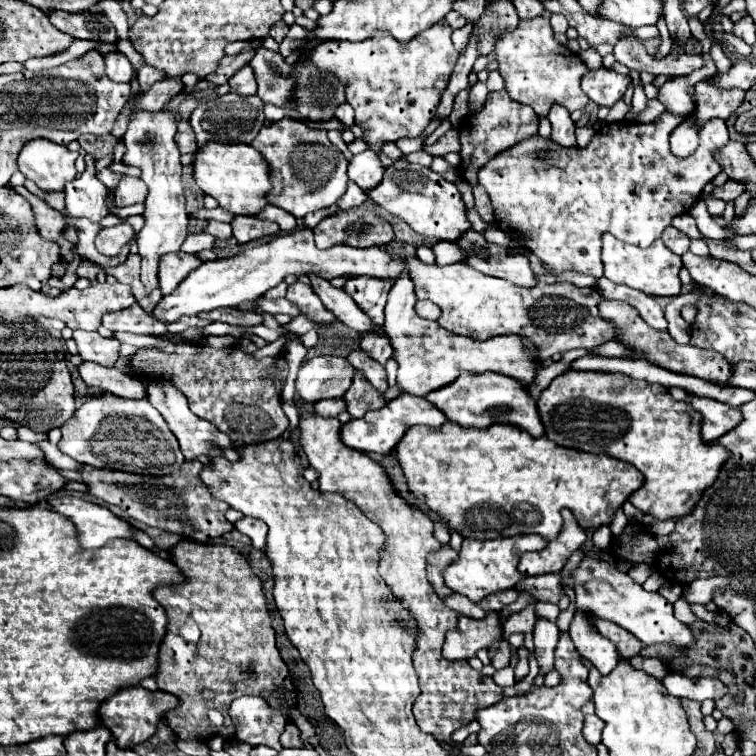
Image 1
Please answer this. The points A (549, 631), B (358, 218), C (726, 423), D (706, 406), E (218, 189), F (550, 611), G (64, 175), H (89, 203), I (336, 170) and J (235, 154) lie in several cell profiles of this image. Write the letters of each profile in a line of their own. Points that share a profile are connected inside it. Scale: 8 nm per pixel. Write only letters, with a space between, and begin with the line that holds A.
A
B
C D
E J
F
G
H
I

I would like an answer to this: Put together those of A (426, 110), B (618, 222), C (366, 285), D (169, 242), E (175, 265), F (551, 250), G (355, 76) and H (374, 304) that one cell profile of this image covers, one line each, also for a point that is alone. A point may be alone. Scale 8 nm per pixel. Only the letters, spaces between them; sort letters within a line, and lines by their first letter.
A G
B F
C H
D
E

